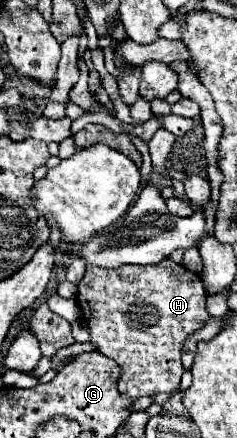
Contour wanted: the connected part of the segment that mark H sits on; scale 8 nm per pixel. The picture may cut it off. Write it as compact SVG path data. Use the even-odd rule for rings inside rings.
M173 262L155 266L121 266L117 270L87 266L87 272L79 282L77 294L83 320L91 330L91 340L99 346L99 352L103 352L107 358L115 360L123 368L123 374L119 378L119 392L131 398L155 396L159 392L175 392L179 388L183 376L183 342L189 334L193 334L209 320L205 300L207 294L199 276L185 266Z

